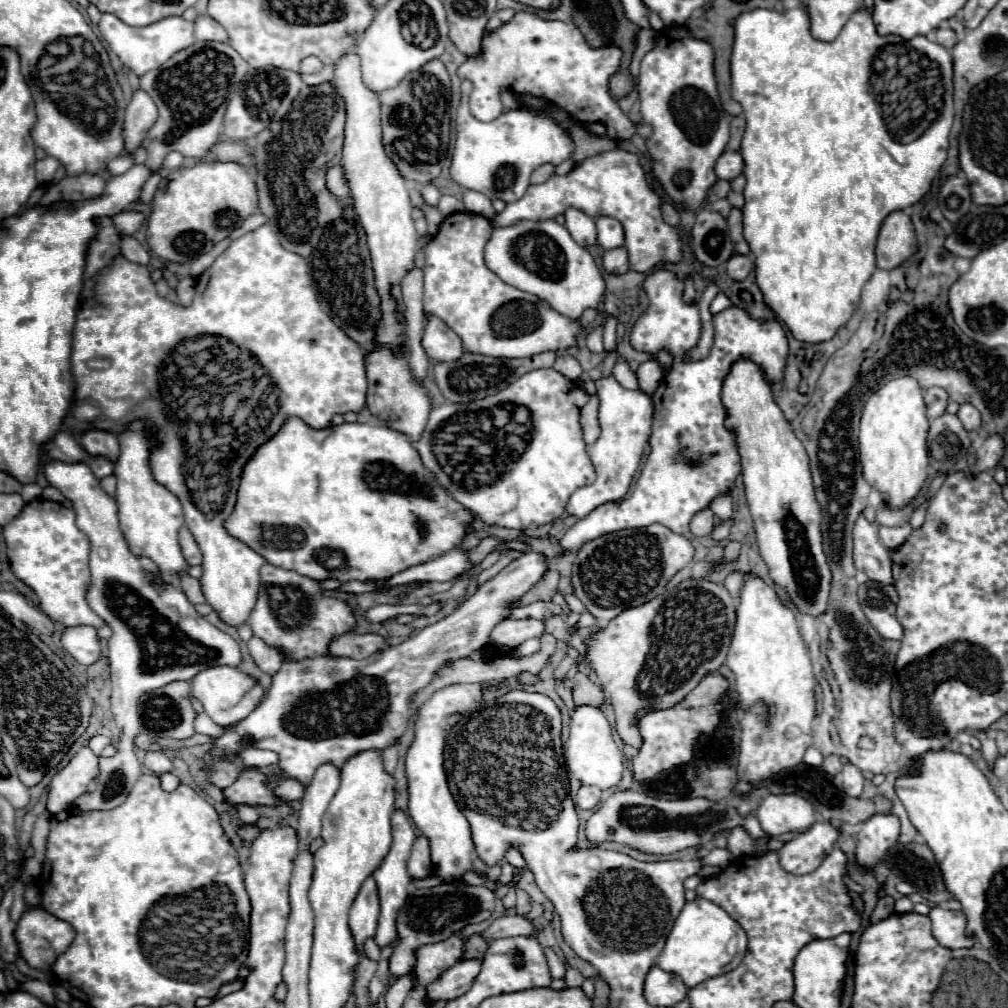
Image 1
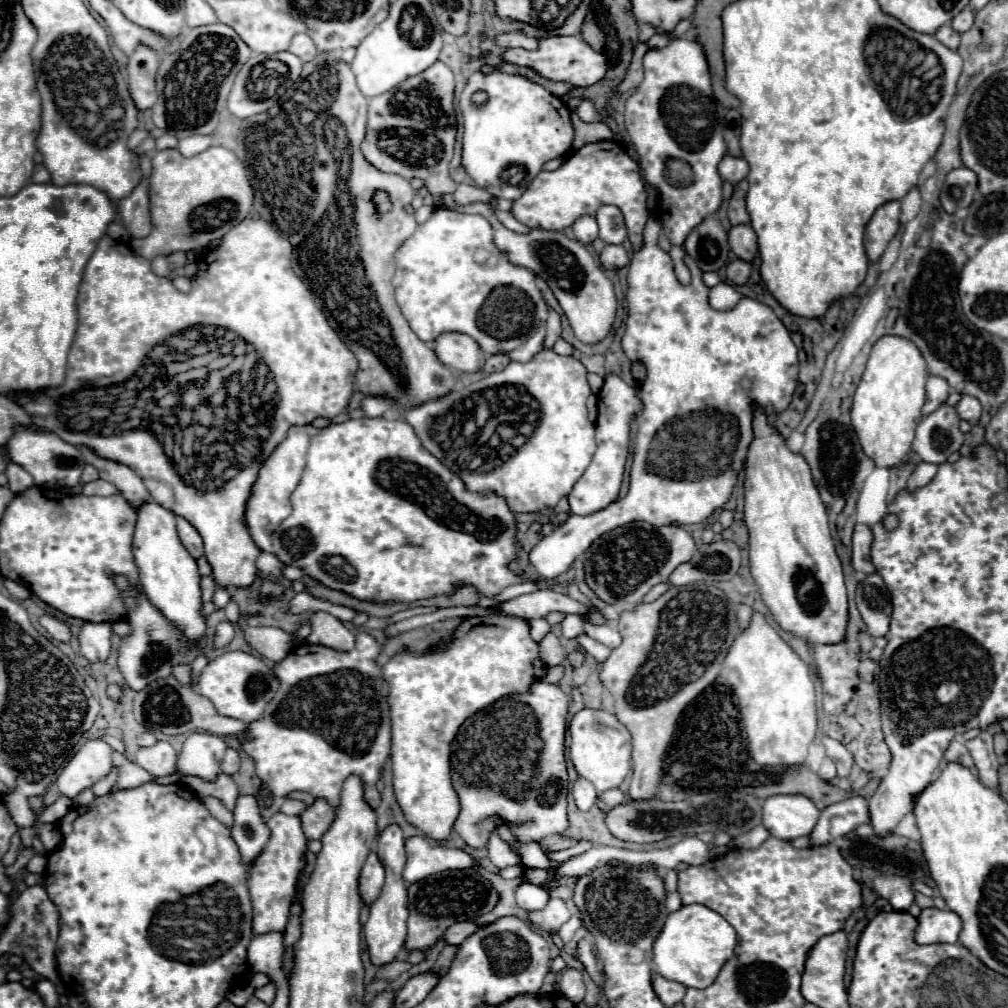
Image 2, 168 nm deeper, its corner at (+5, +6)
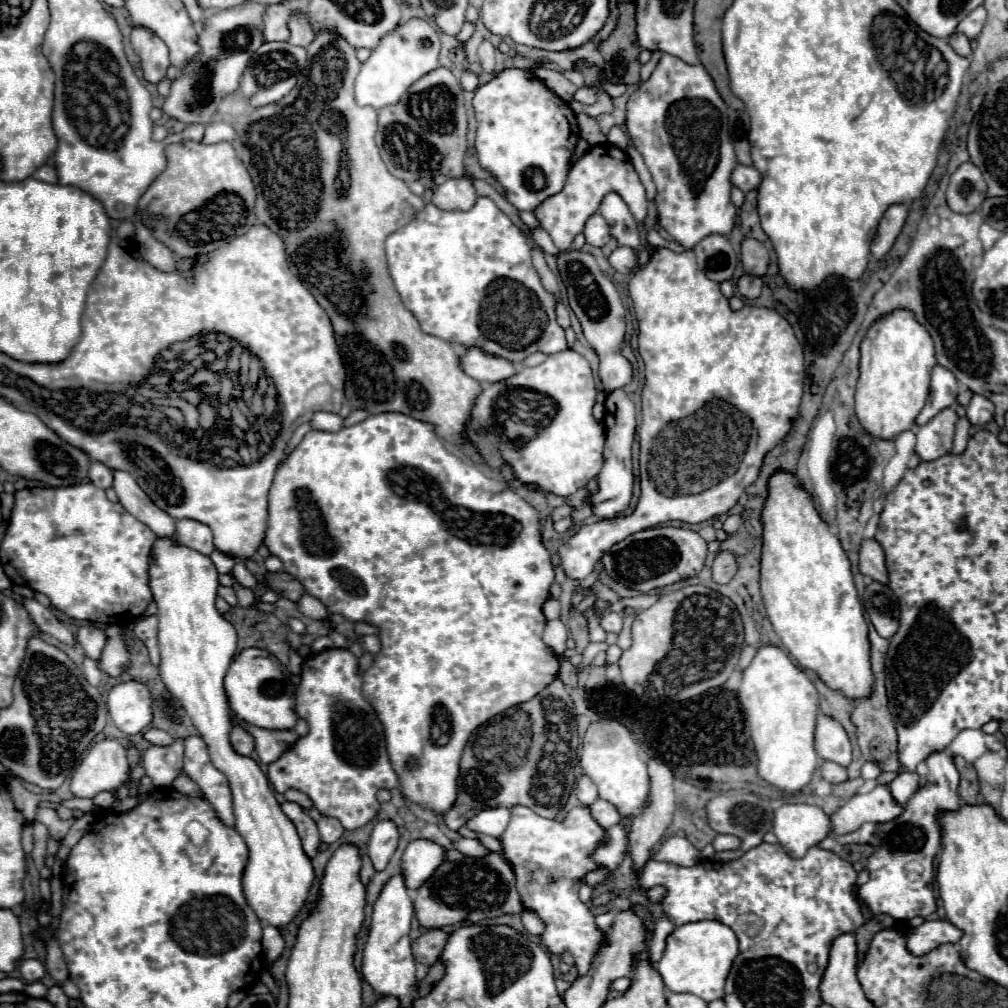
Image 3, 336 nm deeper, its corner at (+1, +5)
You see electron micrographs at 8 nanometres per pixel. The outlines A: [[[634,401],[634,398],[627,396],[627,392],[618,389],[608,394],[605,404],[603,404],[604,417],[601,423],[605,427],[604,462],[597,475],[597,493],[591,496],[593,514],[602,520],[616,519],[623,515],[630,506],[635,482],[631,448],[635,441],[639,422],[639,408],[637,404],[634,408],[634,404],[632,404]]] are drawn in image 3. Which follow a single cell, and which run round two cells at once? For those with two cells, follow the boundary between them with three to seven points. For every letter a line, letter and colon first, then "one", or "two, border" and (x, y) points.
A: one

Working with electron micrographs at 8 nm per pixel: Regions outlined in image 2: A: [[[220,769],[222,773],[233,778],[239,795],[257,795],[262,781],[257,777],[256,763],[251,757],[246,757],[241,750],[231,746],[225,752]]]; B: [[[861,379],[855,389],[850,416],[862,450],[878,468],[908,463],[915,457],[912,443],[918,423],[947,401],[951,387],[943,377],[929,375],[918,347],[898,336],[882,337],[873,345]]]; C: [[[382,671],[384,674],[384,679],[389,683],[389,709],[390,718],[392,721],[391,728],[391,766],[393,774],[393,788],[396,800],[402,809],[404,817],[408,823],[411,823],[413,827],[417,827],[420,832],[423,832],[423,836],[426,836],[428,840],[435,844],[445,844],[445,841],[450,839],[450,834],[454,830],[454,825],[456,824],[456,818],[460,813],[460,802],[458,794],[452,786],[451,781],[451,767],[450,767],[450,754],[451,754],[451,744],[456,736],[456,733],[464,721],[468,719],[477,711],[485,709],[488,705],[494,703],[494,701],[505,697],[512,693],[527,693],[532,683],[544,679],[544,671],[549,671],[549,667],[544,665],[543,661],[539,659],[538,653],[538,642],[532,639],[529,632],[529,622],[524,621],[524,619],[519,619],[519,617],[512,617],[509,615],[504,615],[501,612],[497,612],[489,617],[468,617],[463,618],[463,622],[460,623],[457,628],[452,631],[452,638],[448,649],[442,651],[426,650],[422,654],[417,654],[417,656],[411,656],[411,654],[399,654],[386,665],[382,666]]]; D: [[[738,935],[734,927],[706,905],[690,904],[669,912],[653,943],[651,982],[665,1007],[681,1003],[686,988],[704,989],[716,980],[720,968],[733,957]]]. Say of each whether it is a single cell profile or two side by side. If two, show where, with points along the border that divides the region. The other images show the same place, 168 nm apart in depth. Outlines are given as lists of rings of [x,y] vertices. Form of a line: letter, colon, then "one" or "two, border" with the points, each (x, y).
A: two, border (236, 749), (239, 754), (239, 767), (230, 775)
B: two, border (929, 375), (924, 383), (924, 401), (921, 406), (921, 413), (923, 415)
C: one
D: two, border (653, 972), (658, 972), (669, 980), (676, 980), (686, 987)

